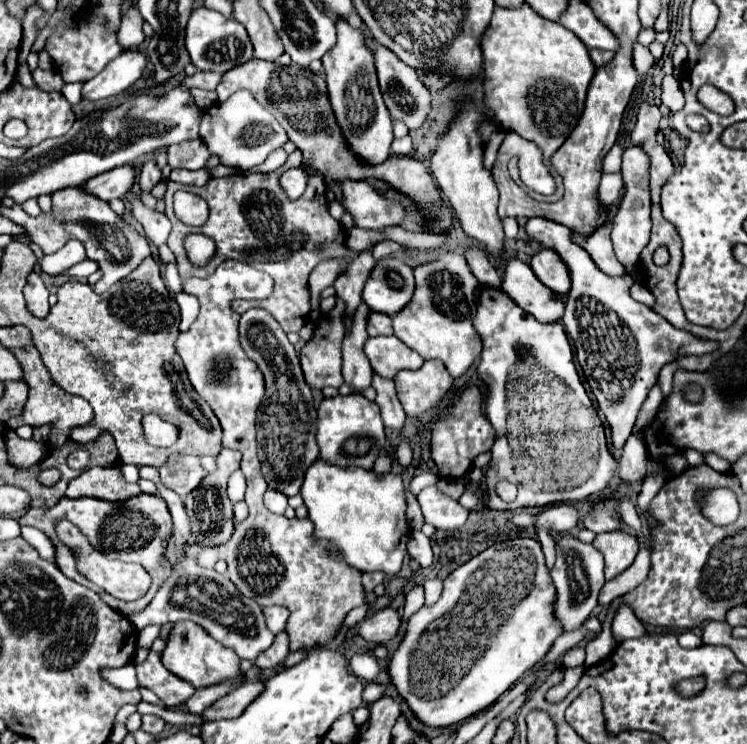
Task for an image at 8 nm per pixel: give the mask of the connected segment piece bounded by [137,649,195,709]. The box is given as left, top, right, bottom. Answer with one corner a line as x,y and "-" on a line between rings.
153,649
149,651
149,657
141,665
137,665
137,681
139,687
147,687
157,693
167,709
179,707
187,697
195,693
195,689
187,681
175,677
163,667
161,653
155,653

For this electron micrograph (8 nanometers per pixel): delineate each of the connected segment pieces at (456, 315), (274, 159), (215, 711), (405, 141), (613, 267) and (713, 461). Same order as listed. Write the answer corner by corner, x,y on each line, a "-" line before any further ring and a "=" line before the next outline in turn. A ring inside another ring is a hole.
445,253
427,265
415,269
415,297
411,305
393,317
395,337
417,351
423,359
439,359
453,377
461,377
481,355
481,337
473,327
475,301
473,293
479,281
461,255
-
439,301
439,303
437,303
-
451,317
451,319
449,319
=
279,148
271,152
267,157
266,162
264,162
263,164
257,167
253,167
249,170
243,170
241,168
238,168
238,170
243,175
249,175
254,172
272,172
283,166
288,156
288,153
283,148
=
255,681
255,683
243,683
237,689
233,689
231,693
227,693
225,697
221,697
219,701
215,701
207,713
203,713
205,719
213,721
213,719
233,719
239,717
247,705
251,701
255,701
259,697
259,693
265,689
263,681
=
405,135
401,139
393,139
393,153
395,155
409,155
411,151
411,137
=
622,188
619,197
611,205
609,222
603,223
591,237
587,237
587,241
583,243
583,249
593,257
593,261
599,265
599,269
603,269
609,275
623,275
623,269
619,269
619,261
615,261
615,253
613,253
613,243
611,243
611,227
617,213
619,203
625,192
=
705,455
705,461
707,461
707,465
709,465
711,469
715,469
715,471
727,473
727,471
731,469
731,463
729,463
729,461
723,461
721,457
715,457
715,455

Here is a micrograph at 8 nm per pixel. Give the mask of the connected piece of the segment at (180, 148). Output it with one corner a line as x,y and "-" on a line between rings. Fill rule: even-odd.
201,139
179,143
169,147
169,165
181,169
203,169
209,161
211,153

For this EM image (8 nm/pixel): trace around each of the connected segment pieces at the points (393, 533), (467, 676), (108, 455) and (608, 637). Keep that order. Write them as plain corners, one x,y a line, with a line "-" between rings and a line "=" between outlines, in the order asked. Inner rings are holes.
317,459
309,465
301,487
301,497
309,509
309,519
315,525
315,535
333,539
345,561
359,571
383,571
395,577
407,553
409,523
405,517
403,479
397,473
377,475
371,469
341,467
=
519,537
519,539
509,539
509,541
503,541
503,543
491,545
489,549
485,549
483,553
475,555
471,561
467,561
465,565
455,569
443,581
443,595
439,597
439,601
435,605
423,605
417,613
411,615
411,619
407,623
405,639
401,641
399,649
393,653
391,663
389,663
389,675
391,675
393,685
405,697
405,701
409,703
409,707
413,709
413,713
419,717
421,723
431,725
431,727
447,727
447,725
453,725
453,723
461,723
463,719
471,717
473,713
477,713
477,711
489,707
491,703
495,703
495,699
499,695
503,695
527,669
537,665
547,655
553,641
563,633
563,627
555,617
555,597
557,597
555,587
553,587
553,581
549,579
549,569
545,565
545,557
543,557
541,545
537,541
=
103,433
95,443
87,445
85,447
89,453
91,453
91,459
89,459
89,465
87,467
95,467
95,465
113,465
119,455
117,455
117,447
115,447
115,441
109,433
=
617,597
617,599
611,603
611,607
609,607
607,619
605,619
605,623
603,623
603,631
597,635
597,638
594,638
585,646
585,668
600,663
603,659
609,657
615,647
617,647
612,636
611,621
613,621
613,615
615,615
615,611
617,611
619,605
621,605
621,601
619,601
619,597

